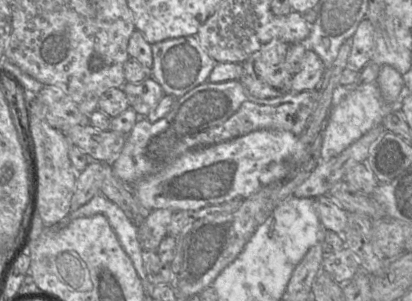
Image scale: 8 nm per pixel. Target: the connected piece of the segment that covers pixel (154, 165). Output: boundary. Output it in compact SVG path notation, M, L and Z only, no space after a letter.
M239 80L206 81L176 99L170 111L151 123L140 116L126 136L121 152L112 161L113 173L133 187L139 180L156 174L184 152L244 136L256 130L284 130L300 136L318 103L316 89L288 92L274 98L252 96Z

